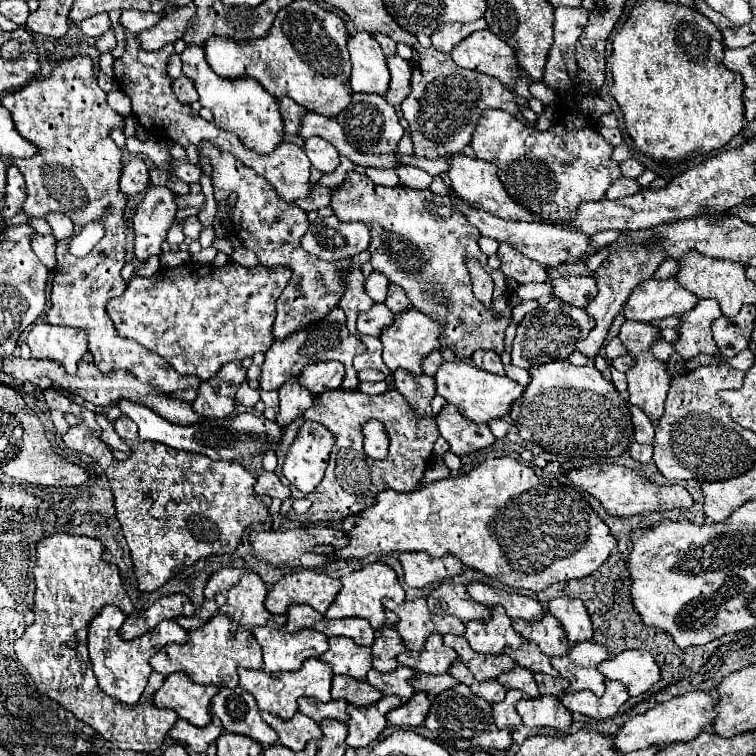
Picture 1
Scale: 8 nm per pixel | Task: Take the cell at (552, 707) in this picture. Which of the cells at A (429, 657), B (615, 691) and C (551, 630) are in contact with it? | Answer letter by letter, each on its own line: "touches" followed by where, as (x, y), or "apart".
A: apart
B: touches (564, 706)
C: apart

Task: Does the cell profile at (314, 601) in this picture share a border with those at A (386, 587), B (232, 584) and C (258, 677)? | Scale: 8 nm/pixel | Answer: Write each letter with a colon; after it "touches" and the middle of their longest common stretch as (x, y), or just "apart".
A: touches (335, 597)
B: touches (266, 607)
C: apart

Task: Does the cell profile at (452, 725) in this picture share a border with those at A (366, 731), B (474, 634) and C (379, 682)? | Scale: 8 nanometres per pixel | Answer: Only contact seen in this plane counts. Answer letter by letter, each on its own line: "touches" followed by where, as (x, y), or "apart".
A: apart
B: apart
C: apart

